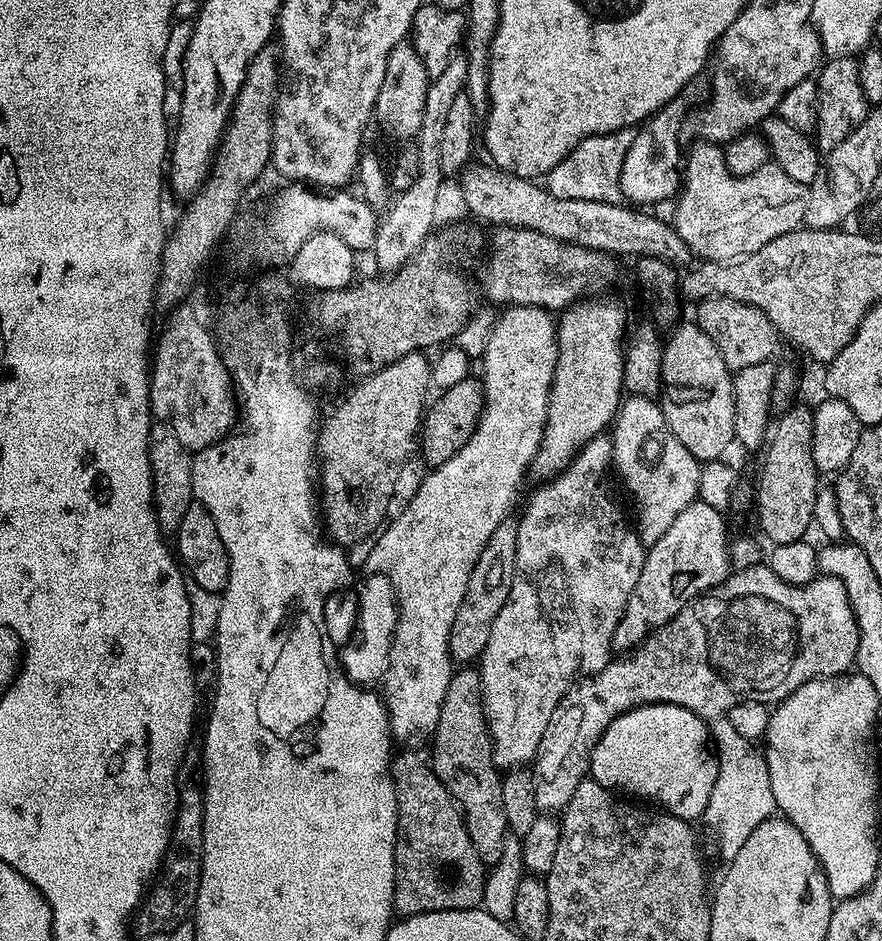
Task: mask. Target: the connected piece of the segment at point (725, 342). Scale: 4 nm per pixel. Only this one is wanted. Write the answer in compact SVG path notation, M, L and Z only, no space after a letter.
M712 296L708 300L699 301L700 308L694 316L695 323L718 346L718 354L722 354L722 362L726 362L729 372L735 374L738 370L758 366L762 362L773 359L782 345L782 337L777 332L770 318L758 310L758 306L750 306L746 302L738 302L729 296Z

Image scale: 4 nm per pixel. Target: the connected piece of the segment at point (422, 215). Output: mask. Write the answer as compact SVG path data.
M463 51L457 52L450 58L446 70L438 74L428 85L426 94L426 110L422 110L422 126L420 132L414 138L414 147L418 150L418 170L410 190L399 193L395 197L396 205L388 212L388 217L379 221L377 240L371 253L376 256L376 264L384 274L397 272L414 254L427 242L432 235L436 224L436 211L440 208L440 183L446 180L442 170L442 133L450 105L454 98L464 91L466 82L466 66L468 57Z

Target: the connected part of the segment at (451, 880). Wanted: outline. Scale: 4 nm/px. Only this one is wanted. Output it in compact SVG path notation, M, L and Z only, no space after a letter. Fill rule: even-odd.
M408 746L405 752L397 751L392 761L392 779L396 781L396 889L392 903L401 917L417 916L442 910L479 908L484 902L486 865L478 858L474 842L464 825L464 815L456 800L442 786L432 768L432 758L427 747Z

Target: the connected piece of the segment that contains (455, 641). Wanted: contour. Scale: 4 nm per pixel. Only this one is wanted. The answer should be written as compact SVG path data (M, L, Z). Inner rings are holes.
M505 522L498 526L498 530L494 530L490 542L486 542L486 550L482 550L474 566L474 574L470 574L462 606L458 606L458 614L450 630L448 652L457 665L468 666L479 661L481 654L486 650L486 642L490 642L490 626L494 626L498 610L502 610L502 606L506 606L506 598L510 598L510 586L514 582L518 554L516 527L515 523Z

